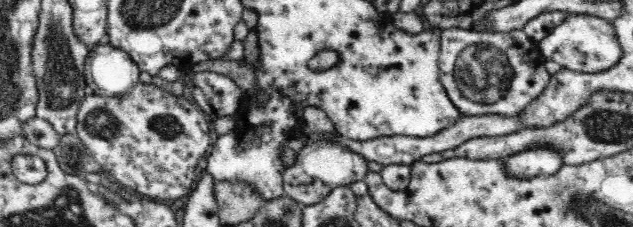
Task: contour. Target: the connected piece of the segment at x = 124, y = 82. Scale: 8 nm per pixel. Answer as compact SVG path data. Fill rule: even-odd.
M98 43L86 59L88 93L98 97L126 95L136 83L140 83L140 73L138 63L112 45Z

